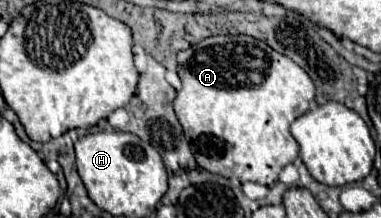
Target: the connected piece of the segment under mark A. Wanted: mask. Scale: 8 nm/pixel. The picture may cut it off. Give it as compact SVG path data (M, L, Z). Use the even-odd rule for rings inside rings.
M241 34L205 38L179 52L177 62L183 88L177 92L173 106L197 164L223 178L237 178L239 182L251 180L263 186L275 184L279 180L279 172L299 156L299 144L291 136L289 126L311 108L315 98L315 84L307 72L265 42Z

